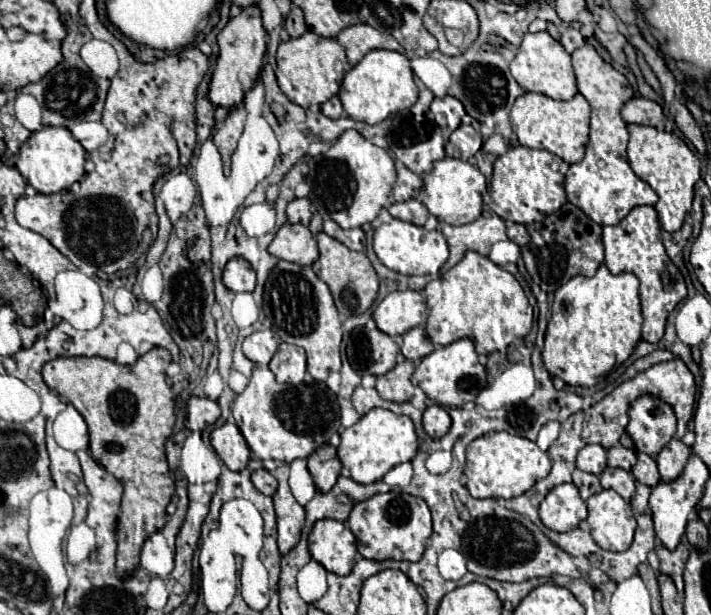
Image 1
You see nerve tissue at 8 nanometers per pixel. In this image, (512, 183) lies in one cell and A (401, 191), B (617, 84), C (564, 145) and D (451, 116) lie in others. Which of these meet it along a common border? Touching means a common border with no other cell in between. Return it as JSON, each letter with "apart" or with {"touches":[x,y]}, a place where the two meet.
{"A":"apart","B":{"touches":[564,181]},"C":{"touches":[546,150]},"D":"apart"}

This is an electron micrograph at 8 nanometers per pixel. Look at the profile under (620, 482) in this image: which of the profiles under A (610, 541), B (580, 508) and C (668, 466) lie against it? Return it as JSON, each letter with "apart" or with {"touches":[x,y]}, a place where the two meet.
{"A":{"touches":[617,493]},"B":"apart","C":"apart"}

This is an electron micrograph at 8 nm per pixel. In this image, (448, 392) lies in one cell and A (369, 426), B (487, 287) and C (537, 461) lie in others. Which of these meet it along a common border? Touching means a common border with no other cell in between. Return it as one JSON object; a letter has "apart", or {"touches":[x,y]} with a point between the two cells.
{"A":"apart","B":{"touches":[458,340]},"C":"apart"}

